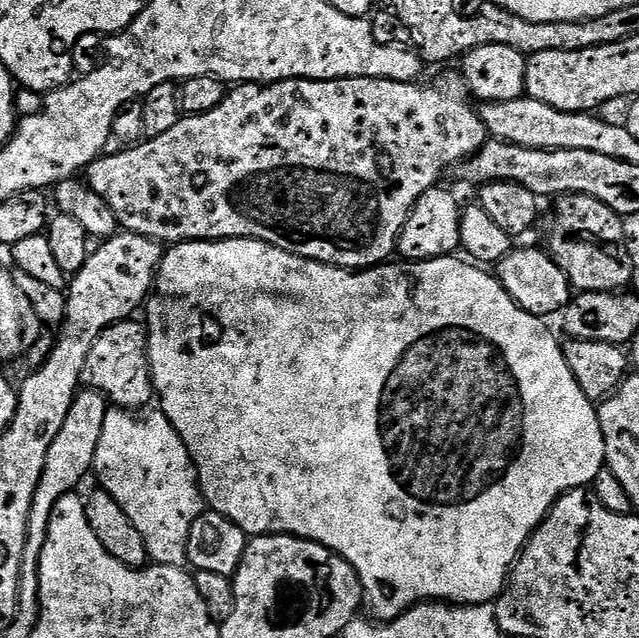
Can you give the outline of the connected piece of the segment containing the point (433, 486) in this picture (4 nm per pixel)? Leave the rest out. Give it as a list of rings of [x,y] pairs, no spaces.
[[[188,240],[188,241],[186,241],[186,242],[184,242],[184,243],[182,243],[182,244],[176,244],[176,245],[174,245],[174,246],[171,246],[171,247],[168,247],[168,248],[167,248],[167,249],[166,249],[166,251],[164,251],[164,254],[163,254],[163,260],[162,260],[162,261],[161,261],[161,262],[160,262],[160,264],[159,264],[159,270],[158,270],[158,273],[157,273],[157,292],[160,292],[160,294],[161,294],[161,295],[163,295],[163,296],[164,296],[164,298],[165,298],[165,299],[167,299],[167,301],[165,301],[165,302],[164,302],[164,304],[163,304],[163,305],[161,305],[161,306],[160,306],[160,308],[159,308],[159,309],[157,309],[157,310],[156,310],[156,312],[155,312],[155,313],[153,313],[153,314],[152,314],[152,316],[151,316],[151,324],[150,324],[150,323],[149,323],[149,327],[148,327],[148,328],[147,328],[147,347],[146,347],[146,350],[147,350],[147,363],[148,363],[148,364],[150,364],[150,366],[151,366],[151,383],[152,383],[152,385],[153,385],[153,388],[154,388],[154,391],[155,391],[155,392],[156,392],[156,393],[157,393],[157,404],[158,404],[158,400],[159,400],[159,404],[158,404],[158,407],[159,407],[159,408],[160,408],[160,409],[161,409],[161,411],[162,411],[162,412],[164,412],[164,414],[166,414],[166,416],[167,416],[167,417],[168,417],[168,418],[169,418],[169,422],[170,422],[170,423],[171,423],[171,424],[172,424],[172,425],[173,425],[173,426],[174,426],[174,428],[175,428],[175,429],[176,429],[176,430],[177,430],[177,434],[181,434],[181,438],[182,438],[182,439],[183,439],[183,441],[184,441],[184,442],[185,442],[185,446],[186,446],[186,447],[187,447],[187,449],[188,449],[188,450],[189,450],[189,454],[190,454],[190,455],[191,455],[191,457],[192,457],[192,458],[193,458],[193,462],[194,462],[194,463],[195,463],[195,469],[196,469],[196,470],[197,470],[197,471],[198,471],[198,472],[199,472],[199,489],[201,489],[201,491],[203,491],[203,498],[204,498],[204,501],[205,501],[205,504],[206,504],[206,507],[207,507],[207,508],[208,508],[208,509],[210,509],[210,511],[213,511],[213,512],[219,512],[219,513],[220,513],[220,514],[221,514],[221,515],[223,515],[223,516],[224,516],[224,517],[225,517],[225,518],[229,518],[229,519],[230,519],[230,520],[232,520],[232,522],[233,522],[233,523],[234,523],[234,524],[236,524],[236,525],[237,525],[237,526],[241,526],[241,530],[242,530],[242,531],[243,531],[243,532],[245,532],[245,533],[247,533],[247,535],[248,535],[248,537],[253,537],[253,536],[270,536],[270,535],[272,535],[272,534],[282,534],[282,535],[284,535],[284,536],[299,536],[299,537],[301,537],[301,538],[302,538],[302,539],[303,539],[303,540],[315,540],[315,541],[317,541],[317,542],[318,542],[318,543],[319,543],[319,544],[324,544],[324,545],[325,545],[325,547],[326,547],[326,548],[332,548],[332,550],[333,550],[333,551],[335,551],[335,552],[336,552],[336,554],[338,554],[338,556],[340,556],[340,557],[341,557],[341,558],[345,558],[345,559],[346,559],[346,560],[347,560],[347,561],[348,561],[348,562],[350,562],[350,563],[351,563],[351,565],[352,565],[352,566],[353,566],[353,570],[354,570],[354,571],[355,571],[355,573],[356,573],[356,574],[358,574],[358,575],[359,575],[359,580],[360,580],[360,581],[361,581],[361,582],[362,582],[362,584],[363,584],[363,590],[364,590],[364,593],[365,593],[365,608],[366,608],[366,611],[367,611],[367,608],[368,608],[368,610],[369,610],[369,611],[371,611],[371,612],[372,612],[372,614],[371,614],[371,613],[370,613],[370,615],[371,615],[371,616],[372,616],[372,617],[374,617],[374,619],[375,619],[375,620],[376,620],[376,621],[379,621],[379,622],[386,622],[386,621],[388,621],[388,620],[395,620],[395,619],[397,619],[397,618],[398,618],[398,616],[399,616],[399,615],[400,615],[400,614],[401,614],[401,613],[402,613],[402,612],[407,612],[407,611],[408,611],[408,610],[410,610],[410,608],[414,608],[414,607],[415,607],[415,605],[416,605],[416,604],[418,604],[418,603],[420,603],[420,602],[442,602],[442,603],[445,603],[445,604],[490,604],[490,603],[492,603],[492,602],[494,602],[494,601],[496,601],[496,600],[498,600],[498,598],[499,598],[499,596],[500,596],[500,595],[501,595],[501,593],[503,593],[503,590],[504,590],[504,588],[506,588],[506,586],[507,586],[507,582],[508,582],[508,579],[509,579],[509,577],[510,577],[510,574],[511,574],[511,569],[512,569],[512,568],[514,568],[514,566],[515,566],[515,561],[516,561],[516,560],[518,560],[518,558],[519,558],[519,553],[520,553],[520,552],[522,552],[522,550],[523,550],[523,547],[524,547],[524,546],[526,546],[526,544],[527,544],[527,539],[529,539],[529,538],[530,538],[530,536],[532,536],[532,534],[533,534],[533,533],[534,533],[534,532],[535,532],[535,529],[536,529],[536,528],[538,528],[538,526],[539,526],[539,524],[540,524],[540,523],[541,523],[541,521],[543,521],[543,520],[544,520],[544,518],[545,518],[545,517],[546,517],[546,516],[547,516],[547,515],[548,515],[548,514],[549,514],[549,510],[550,510],[550,509],[551,509],[551,507],[553,507],[553,505],[555,505],[555,503],[557,503],[557,502],[558,502],[558,500],[559,500],[559,498],[560,498],[560,496],[562,496],[562,495],[563,495],[563,493],[564,493],[564,492],[572,492],[572,491],[573,491],[573,489],[574,489],[574,488],[587,488],[587,487],[588,487],[588,486],[591,486],[591,485],[594,485],[594,482],[595,482],[595,479],[596,479],[596,478],[597,478],[597,474],[598,474],[598,473],[599,473],[599,472],[602,472],[602,471],[604,471],[604,468],[605,468],[605,465],[606,465],[606,463],[607,463],[607,455],[606,455],[606,454],[605,454],[605,438],[604,438],[604,437],[603,437],[603,435],[602,435],[602,434],[601,434],[601,422],[600,422],[600,421],[599,421],[599,413],[598,413],[598,411],[597,411],[597,408],[596,408],[596,405],[595,405],[595,404],[594,404],[594,403],[593,403],[593,401],[592,401],[592,400],[591,400],[591,399],[589,399],[589,397],[588,397],[588,396],[587,396],[587,395],[586,395],[586,394],[584,394],[584,393],[583,393],[583,391],[582,391],[582,390],[581,390],[581,386],[577,386],[577,378],[573,378],[573,370],[569,370],[569,366],[568,366],[568,365],[567,365],[567,360],[566,360],[566,358],[564,358],[564,357],[563,357],[563,350],[562,350],[562,347],[561,347],[561,340],[558,340],[558,338],[557,338],[557,337],[555,337],[555,336],[554,336],[554,334],[553,334],[553,333],[551,333],[551,332],[550,332],[550,330],[549,330],[549,329],[547,329],[547,328],[546,328],[546,326],[545,326],[545,325],[543,325],[543,324],[546,324],[546,323],[544,323],[544,321],[543,321],[543,320],[542,320],[542,319],[540,319],[540,317],[538,317],[538,316],[534,316],[534,315],[533,315],[533,314],[529,314],[529,313],[528,313],[528,312],[526,312],[526,311],[525,311],[525,310],[524,310],[524,309],[523,309],[523,308],[522,308],[522,307],[521,307],[521,306],[517,306],[517,302],[513,302],[513,298],[512,298],[512,297],[511,297],[511,296],[510,296],[510,295],[509,295],[509,294],[508,294],[508,293],[507,293],[507,292],[506,292],[506,290],[504,290],[504,289],[503,289],[503,287],[502,287],[502,286],[501,286],[501,282],[500,282],[500,281],[499,281],[499,277],[498,277],[498,275],[495,275],[495,274],[492,274],[492,273],[491,273],[491,276],[490,276],[490,274],[489,274],[489,273],[487,273],[487,272],[490,272],[490,271],[488,271],[488,269],[487,269],[487,268],[486,268],[486,267],[483,267],[483,266],[480,266],[480,265],[478,265],[478,264],[476,264],[476,263],[474,263],[474,262],[468,262],[468,261],[467,261],[467,260],[466,260],[466,259],[463,259],[463,260],[464,260],[464,261],[463,261],[463,260],[458,260],[458,259],[459,259],[459,258],[460,258],[460,257],[459,257],[459,256],[458,256],[458,255],[455,255],[455,254],[452,254],[452,255],[450,255],[450,256],[438,256],[438,257],[437,257],[437,258],[433,258],[433,259],[432,259],[432,260],[416,260],[416,261],[414,261],[414,262],[398,262],[398,263],[399,263],[399,264],[395,264],[395,263],[396,263],[396,262],[388,262],[388,263],[386,263],[386,264],[379,264],[379,265],[378,265],[378,266],[377,266],[377,267],[375,267],[375,268],[365,268],[365,269],[362,269],[362,270],[352,270],[352,269],[349,269],[349,268],[338,268],[338,267],[337,267],[337,266],[333,266],[333,265],[332,265],[332,264],[322,264],[322,263],[321,263],[321,262],[313,262],[313,261],[312,261],[312,260],[306,260],[306,259],[305,259],[305,258],[301,258],[301,257],[300,257],[300,256],[298,256],[298,255],[297,255],[297,254],[289,254],[289,253],[288,253],[288,252],[286,252],[286,251],[285,251],[285,250],[281,250],[281,249],[280,249],[280,248],[278,248],[278,247],[277,247],[277,246],[273,246],[273,245],[272,245],[272,244],[270,244],[270,243],[269,243],[269,242],[261,242],[261,241],[260,241],[260,240]]]

